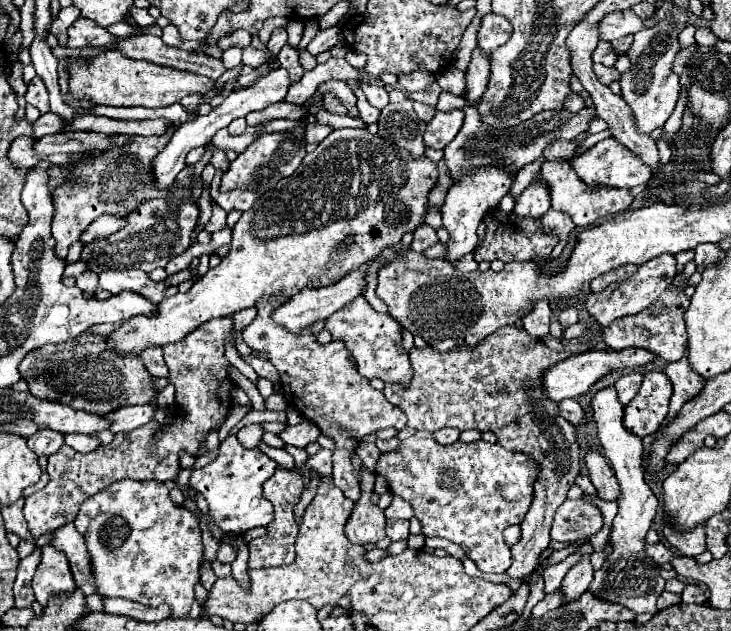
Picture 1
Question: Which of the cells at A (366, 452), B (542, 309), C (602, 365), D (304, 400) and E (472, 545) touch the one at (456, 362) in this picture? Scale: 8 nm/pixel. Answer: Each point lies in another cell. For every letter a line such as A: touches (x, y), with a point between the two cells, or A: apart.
A: apart
B: touches (530, 334)
C: touches (555, 364)
D: touches (395, 406)
E: touches (535, 477)

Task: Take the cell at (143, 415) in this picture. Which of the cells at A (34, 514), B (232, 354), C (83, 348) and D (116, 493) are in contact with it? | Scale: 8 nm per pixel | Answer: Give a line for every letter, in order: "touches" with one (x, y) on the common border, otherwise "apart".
A: touches (134, 428)
B: apart
C: touches (128, 405)
D: apart

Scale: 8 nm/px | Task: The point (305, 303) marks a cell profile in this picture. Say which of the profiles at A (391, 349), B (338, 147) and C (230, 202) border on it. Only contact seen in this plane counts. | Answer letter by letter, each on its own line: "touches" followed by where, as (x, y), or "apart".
A: touches (344, 306)
B: touches (336, 282)
C: apart

